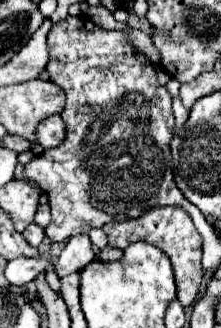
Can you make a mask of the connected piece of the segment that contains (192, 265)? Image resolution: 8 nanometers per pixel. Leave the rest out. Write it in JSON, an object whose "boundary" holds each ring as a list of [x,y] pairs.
{"boundary":[[[156,206],[148,210],[144,216],[138,220],[128,220],[128,222],[110,222],[104,226],[104,232],[108,236],[108,244],[124,250],[132,242],[148,242],[164,250],[174,266],[174,276],[176,276],[176,288],[178,288],[178,300],[184,308],[192,306],[198,296],[198,288],[204,276],[202,270],[202,238],[192,222],[192,218],[178,206]]]}

